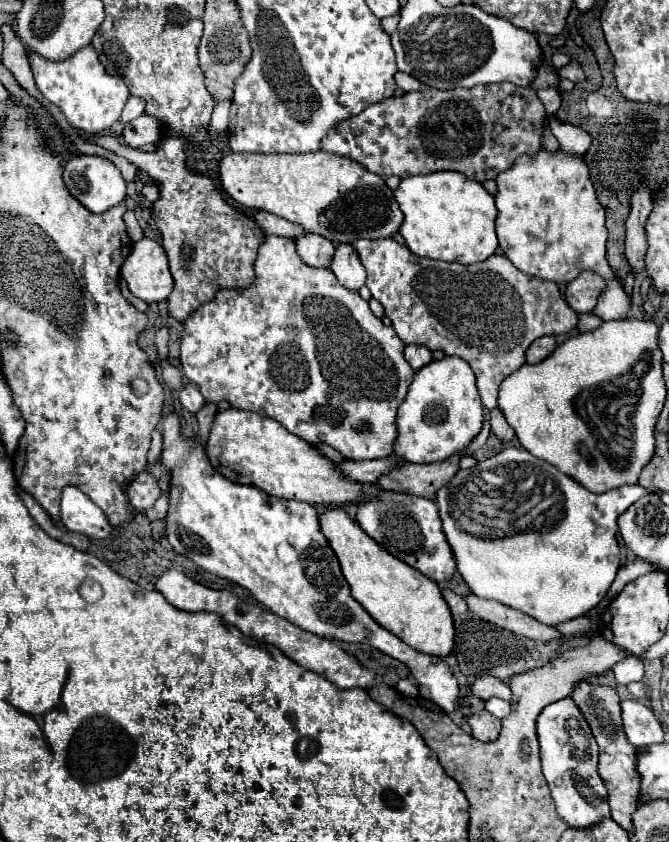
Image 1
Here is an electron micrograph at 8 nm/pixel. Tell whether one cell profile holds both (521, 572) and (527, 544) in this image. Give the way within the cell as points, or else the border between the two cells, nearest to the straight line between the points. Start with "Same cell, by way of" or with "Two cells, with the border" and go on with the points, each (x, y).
Same cell, by way of (528, 557)

